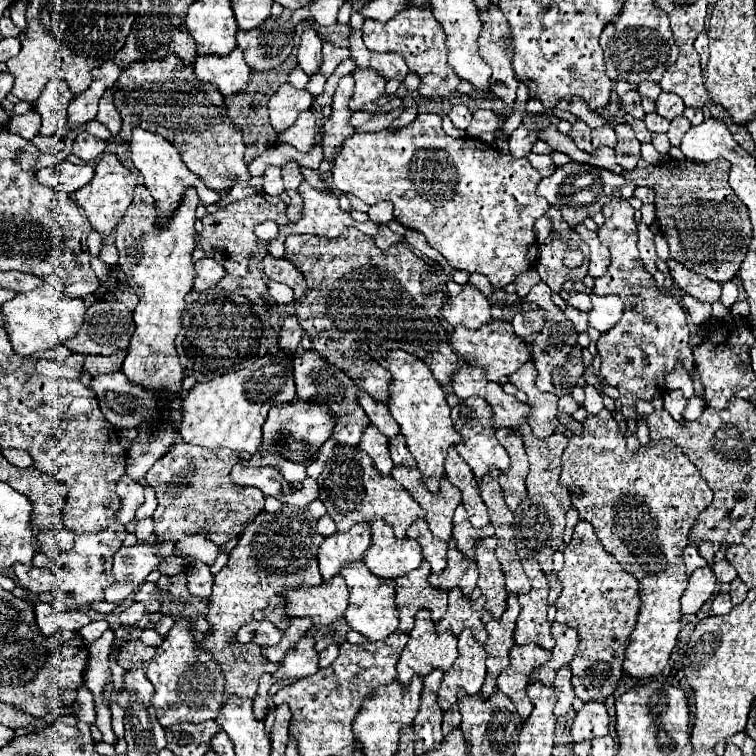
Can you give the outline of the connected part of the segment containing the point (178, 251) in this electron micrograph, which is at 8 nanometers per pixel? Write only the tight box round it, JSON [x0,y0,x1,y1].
[115,186,199,400]

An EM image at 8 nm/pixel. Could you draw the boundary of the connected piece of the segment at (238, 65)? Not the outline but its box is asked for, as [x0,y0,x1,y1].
[193,48,251,96]

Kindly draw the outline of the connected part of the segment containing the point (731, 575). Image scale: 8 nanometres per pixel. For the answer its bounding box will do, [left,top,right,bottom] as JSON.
[711,560,737,582]

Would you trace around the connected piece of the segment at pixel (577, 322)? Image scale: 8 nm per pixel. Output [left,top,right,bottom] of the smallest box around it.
[565,306,589,332]

